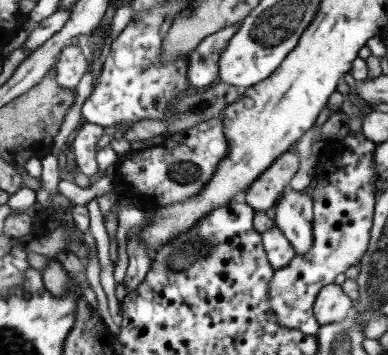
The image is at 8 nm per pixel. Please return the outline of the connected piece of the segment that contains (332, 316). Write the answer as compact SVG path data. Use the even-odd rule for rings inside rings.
M332 283L322 287L316 295L313 312L321 326L331 325L347 318L352 304L342 285Z

